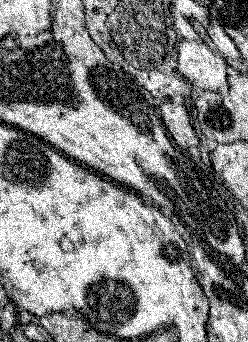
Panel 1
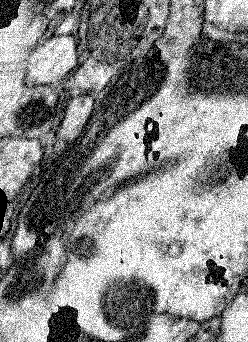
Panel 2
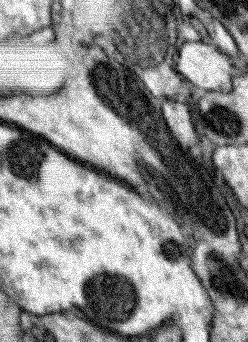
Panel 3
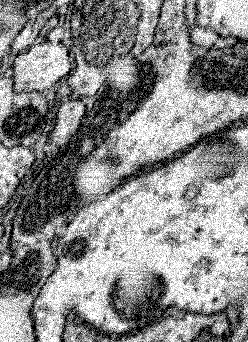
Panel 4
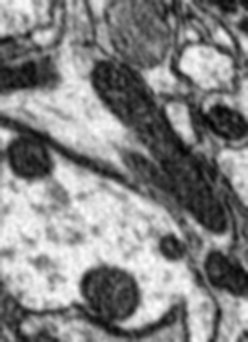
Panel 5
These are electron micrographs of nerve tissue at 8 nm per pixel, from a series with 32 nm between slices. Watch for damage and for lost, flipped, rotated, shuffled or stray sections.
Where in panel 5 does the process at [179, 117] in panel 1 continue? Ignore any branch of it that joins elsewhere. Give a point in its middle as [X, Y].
[179, 113]

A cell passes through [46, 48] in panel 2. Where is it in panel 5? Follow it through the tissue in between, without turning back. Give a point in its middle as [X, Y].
[209, 69]

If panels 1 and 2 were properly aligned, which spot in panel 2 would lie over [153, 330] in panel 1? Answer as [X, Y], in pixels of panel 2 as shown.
[86, 335]

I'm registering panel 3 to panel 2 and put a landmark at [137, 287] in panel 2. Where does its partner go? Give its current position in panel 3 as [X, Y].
[102, 282]

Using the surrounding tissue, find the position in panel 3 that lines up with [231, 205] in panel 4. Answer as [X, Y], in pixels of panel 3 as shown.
[16, 205]

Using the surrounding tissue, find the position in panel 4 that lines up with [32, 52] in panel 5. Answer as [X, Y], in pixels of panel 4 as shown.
[215, 52]

